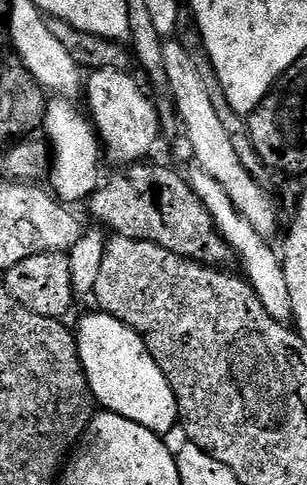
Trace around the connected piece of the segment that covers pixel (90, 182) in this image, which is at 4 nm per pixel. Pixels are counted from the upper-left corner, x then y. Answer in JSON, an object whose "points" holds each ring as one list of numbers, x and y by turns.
{"points":[[68,100,49,101,48,111,44,114,43,133,50,143,50,179,52,190,57,194,59,201,64,204,72,202,83,203,91,198,97,186,102,181,100,174,100,158,102,162,102,146,98,136,84,118,75,110,73,103]]}

